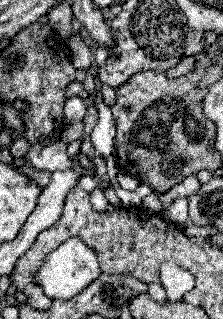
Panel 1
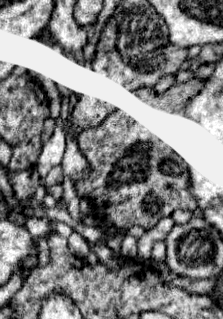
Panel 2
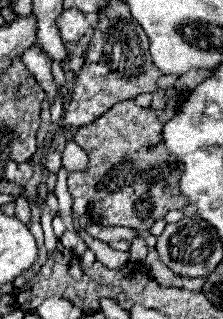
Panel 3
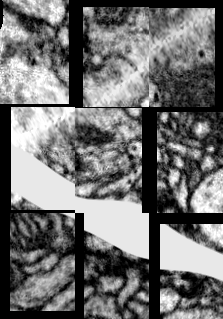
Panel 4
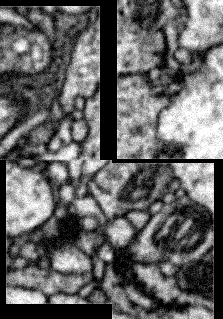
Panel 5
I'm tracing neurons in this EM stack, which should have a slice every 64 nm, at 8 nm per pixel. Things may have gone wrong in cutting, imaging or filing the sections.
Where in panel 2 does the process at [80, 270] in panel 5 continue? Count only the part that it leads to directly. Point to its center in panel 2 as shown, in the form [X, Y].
[58, 314]

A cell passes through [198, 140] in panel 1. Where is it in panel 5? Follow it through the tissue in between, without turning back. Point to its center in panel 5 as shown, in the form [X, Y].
[127, 172]

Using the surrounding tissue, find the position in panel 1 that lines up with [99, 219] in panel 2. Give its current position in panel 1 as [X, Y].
[115, 177]

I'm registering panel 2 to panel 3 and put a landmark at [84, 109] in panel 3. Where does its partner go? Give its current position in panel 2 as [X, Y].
[85, 111]

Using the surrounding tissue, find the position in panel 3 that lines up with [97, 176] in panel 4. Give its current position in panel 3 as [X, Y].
[114, 226]

